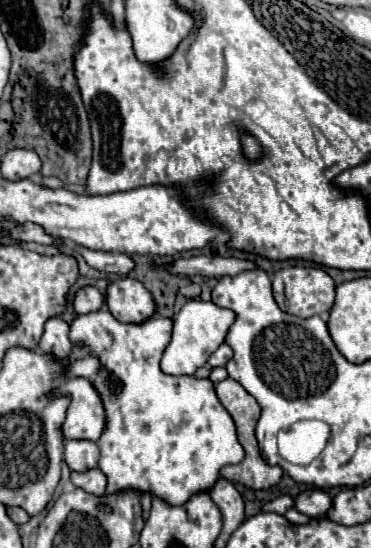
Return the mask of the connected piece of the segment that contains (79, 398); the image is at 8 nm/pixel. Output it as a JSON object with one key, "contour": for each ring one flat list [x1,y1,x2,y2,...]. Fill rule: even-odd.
{"contour":[[84,377,68,379,54,395,70,395,72,403,62,425,66,439,98,441,106,429,106,409,94,383]]}

